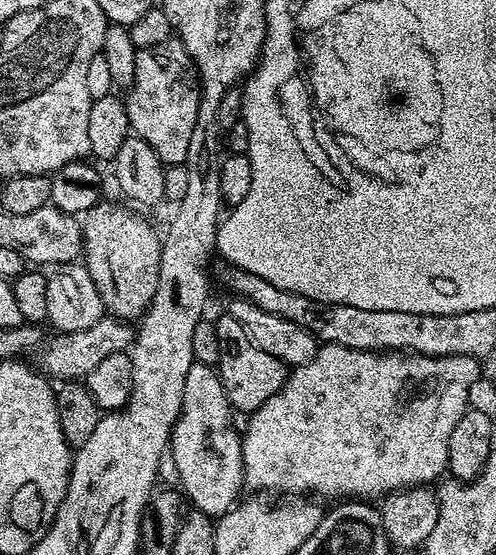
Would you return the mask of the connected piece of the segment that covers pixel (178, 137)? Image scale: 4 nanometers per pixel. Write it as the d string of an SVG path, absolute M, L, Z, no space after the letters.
M168 38L155 48L138 50L135 60L135 80L128 87L129 98L124 99L129 117L130 131L136 137L147 140L151 148L161 157L166 167L182 165L187 156L187 143L195 129L199 112L201 87L187 48L180 38Z

